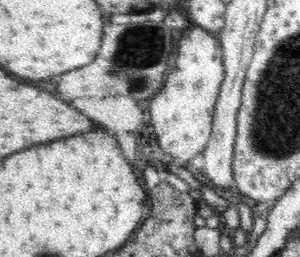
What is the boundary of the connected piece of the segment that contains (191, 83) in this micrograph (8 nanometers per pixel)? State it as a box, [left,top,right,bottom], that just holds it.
[149,24,224,164]

